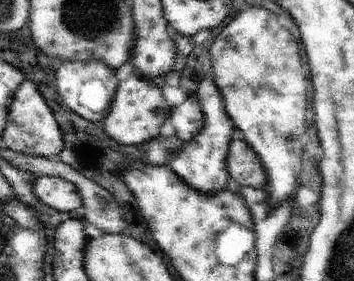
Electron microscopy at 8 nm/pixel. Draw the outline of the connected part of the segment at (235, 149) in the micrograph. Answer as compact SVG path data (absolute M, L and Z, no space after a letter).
M233 139L227 154L227 168L232 183L239 187L267 188L267 172L253 148L241 139Z

